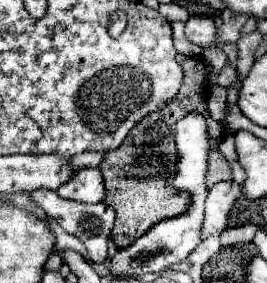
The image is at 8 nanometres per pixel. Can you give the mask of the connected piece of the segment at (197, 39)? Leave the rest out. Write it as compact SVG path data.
M191 16L185 24L185 36L191 44L201 48L211 48L215 44L215 24L205 16Z

